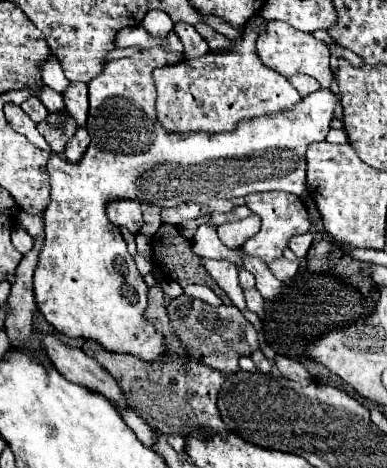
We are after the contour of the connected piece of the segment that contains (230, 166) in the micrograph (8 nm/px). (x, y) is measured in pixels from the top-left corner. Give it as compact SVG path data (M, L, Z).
M154 47L152 49L144 49L138 55L132 57L122 57L122 59L114 59L110 61L104 71L100 73L100 79L92 79L88 83L90 89L90 111L88 111L88 119L90 119L90 147L86 151L86 155L78 161L78 163L70 163L70 161L62 161L58 155L52 153L50 161L48 161L48 175L50 175L50 203L44 211L44 223L46 223L46 237L44 237L44 247L40 251L38 257L38 267L34 271L34 295L36 295L36 303L38 309L42 311L44 319L62 335L72 337L72 339L92 339L96 343L100 343L104 349L114 351L114 353L130 353L138 359L144 361L160 361L162 357L166 357L168 353L168 345L162 339L162 335L156 331L156 327L146 321L144 311L146 311L146 293L148 287L142 279L142 275L138 273L132 255L126 249L124 239L120 237L120 229L114 227L108 217L106 217L106 203L110 201L110 193L142 193L142 201L150 199L152 203L184 203L184 201L196 201L196 203L206 203L212 197L218 197L220 191L220 199L232 199L232 197L244 197L248 193L256 193L256 191L288 191L294 195L304 195L306 193L306 149L310 143L314 141L324 141L328 131L330 131L330 121L334 117L334 105L336 105L336 95L328 89L320 89L316 93L310 93L302 99L302 103L298 103L298 107L294 107L294 111L284 111L278 115L262 115L262 117L254 117L254 119L246 119L242 123L238 123L238 127L230 133L214 133L214 135L206 135L206 133L168 133L156 117L156 91L154 91L154 79L152 79L152 71L154 71L156 63L154 63Z

